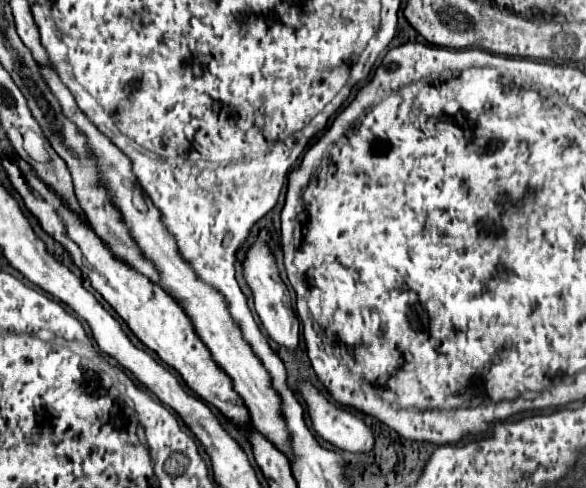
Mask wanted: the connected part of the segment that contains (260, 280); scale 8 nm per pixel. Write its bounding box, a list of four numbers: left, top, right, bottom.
[243,242,299,354]

